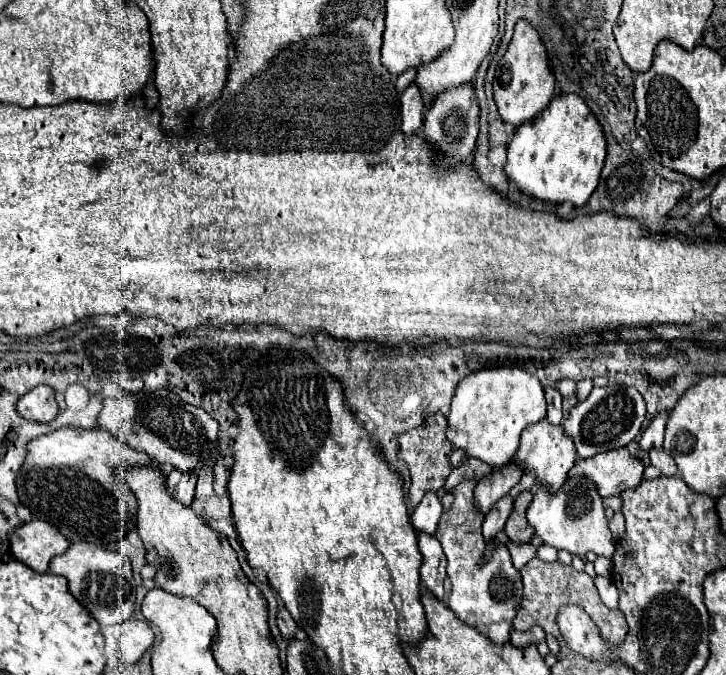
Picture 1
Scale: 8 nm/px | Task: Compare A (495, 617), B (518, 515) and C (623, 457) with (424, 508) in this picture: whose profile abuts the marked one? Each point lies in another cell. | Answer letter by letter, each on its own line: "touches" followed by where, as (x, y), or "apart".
A: touches (438, 523)
B: apart
C: apart

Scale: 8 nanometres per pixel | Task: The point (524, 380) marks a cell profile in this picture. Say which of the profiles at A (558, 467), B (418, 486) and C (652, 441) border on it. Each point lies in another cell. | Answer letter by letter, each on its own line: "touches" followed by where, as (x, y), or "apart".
A: touches (521, 436)
B: touches (445, 434)
C: apart

